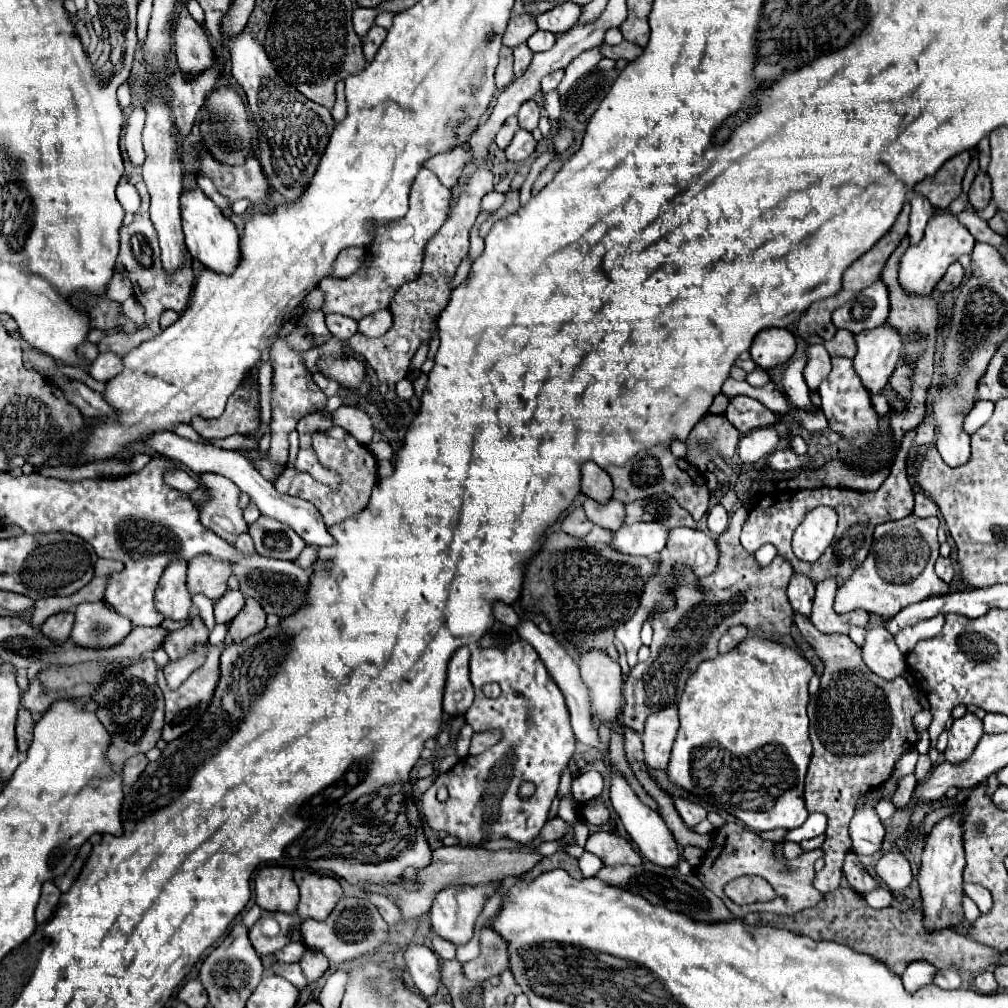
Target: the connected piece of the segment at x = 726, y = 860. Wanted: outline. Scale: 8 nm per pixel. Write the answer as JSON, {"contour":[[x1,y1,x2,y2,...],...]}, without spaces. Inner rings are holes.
{"contour":[[727,823,725,827,719,829,719,843,715,845,715,833,713,833,713,845,711,849,705,853,701,867,697,867,697,877,703,881,703,885,707,889,711,889,715,895,719,895,719,899,723,899,723,903,727,905,727,909,743,919,749,911,769,911,769,913,777,913,777,915,793,915,799,913,807,907,817,905,823,895,813,887,813,863,817,859,823,857,821,849,813,849,807,851,803,855,799,855,797,859,777,859,773,855,773,843,771,841,763,841,757,833,737,825,737,823],[717,853,717,859,715,859],[741,875,759,875,759,877,767,877,767,881,771,883,771,887,775,889,777,897,769,903,753,903,753,905,735,905,725,893,723,887,731,881,737,879]]}

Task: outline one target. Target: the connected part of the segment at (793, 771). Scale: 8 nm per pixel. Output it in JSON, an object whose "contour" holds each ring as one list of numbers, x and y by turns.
{"contour":[[747,637,731,653,703,661,687,679,687,687,677,703,679,731,667,777,707,807,727,811,757,833,799,827,809,815,803,803,803,781,811,759,807,685,813,673,813,665,797,651,759,637]]}

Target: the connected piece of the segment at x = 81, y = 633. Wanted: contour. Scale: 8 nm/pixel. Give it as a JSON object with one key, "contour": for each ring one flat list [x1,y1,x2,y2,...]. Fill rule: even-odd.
{"contour":[[81,603,75,611,71,639,83,647,111,647,123,641,131,629,131,621,107,603]]}

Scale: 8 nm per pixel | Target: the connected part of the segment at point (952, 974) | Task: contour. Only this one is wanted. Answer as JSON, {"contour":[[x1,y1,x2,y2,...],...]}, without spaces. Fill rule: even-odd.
{"contour":[[937,971,935,973,935,985,941,989,959,989,961,987,961,977,957,971]]}

